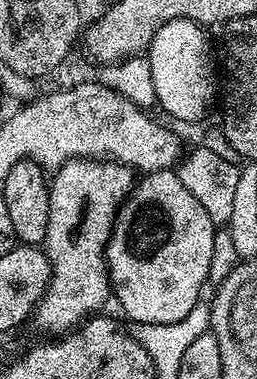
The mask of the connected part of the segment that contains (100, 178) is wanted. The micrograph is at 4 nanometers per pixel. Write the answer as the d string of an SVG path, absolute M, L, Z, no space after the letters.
M76 157L59 165L48 184L50 198L44 252L50 264L50 282L41 301L34 306L32 322L40 332L46 333L42 335L65 335L86 318L95 316L101 310L98 308L111 300L106 245L118 209L136 184L136 173L131 166L110 159Z

